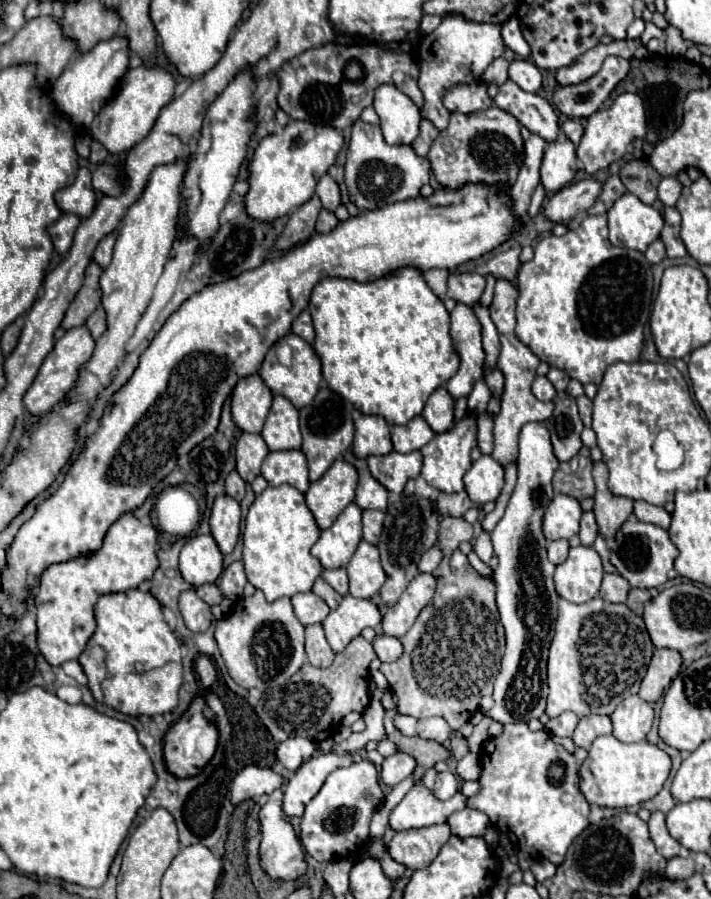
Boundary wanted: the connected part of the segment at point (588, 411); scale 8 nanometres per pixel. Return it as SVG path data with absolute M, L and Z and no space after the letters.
M580 396L578 400L578 410L580 410L580 418L584 422L584 426L590 426L592 422L592 400L588 396Z

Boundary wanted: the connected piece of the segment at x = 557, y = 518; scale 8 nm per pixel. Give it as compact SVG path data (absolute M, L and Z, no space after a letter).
M556 494L544 514L544 536L548 540L572 538L580 530L582 508L580 502L572 496Z

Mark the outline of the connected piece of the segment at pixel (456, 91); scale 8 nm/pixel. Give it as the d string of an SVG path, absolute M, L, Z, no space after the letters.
M462 84L454 86L444 96L444 106L450 112L462 112L472 114L478 110L486 110L492 104L492 100L486 94L486 84Z

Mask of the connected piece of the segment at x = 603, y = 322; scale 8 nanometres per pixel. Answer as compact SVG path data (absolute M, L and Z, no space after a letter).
M586 216L576 230L568 230L564 236L546 236L546 238L542 238L534 248L534 258L530 262L522 264L522 268L518 272L518 292L520 292L520 296L518 296L518 302L516 302L516 318L518 318L516 336L540 360L548 362L554 368L560 368L560 370L568 372L570 378L576 378L582 384L588 384L588 382L600 384L602 378L604 378L604 372L606 372L606 368L610 364L614 364L614 362L636 362L640 358L640 352L642 352L642 346L644 346L644 326L648 322L650 302L652 302L652 266L650 266L650 262L646 260L646 256L642 252L628 250L628 248L618 248L618 246L610 244L606 216Z

